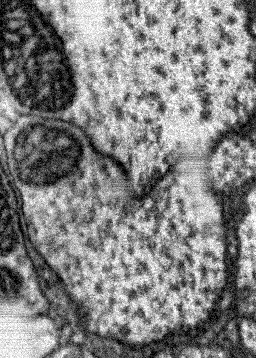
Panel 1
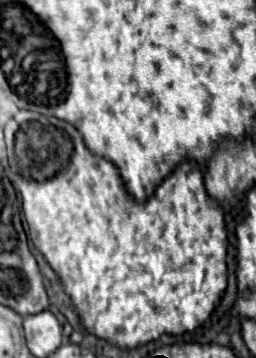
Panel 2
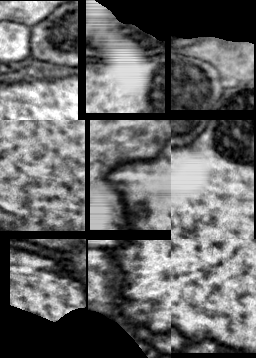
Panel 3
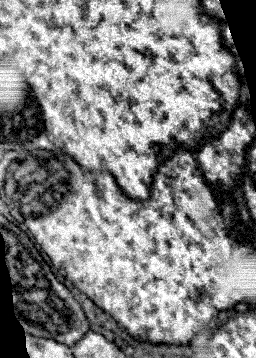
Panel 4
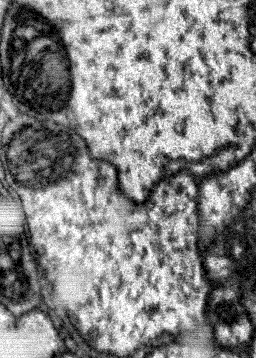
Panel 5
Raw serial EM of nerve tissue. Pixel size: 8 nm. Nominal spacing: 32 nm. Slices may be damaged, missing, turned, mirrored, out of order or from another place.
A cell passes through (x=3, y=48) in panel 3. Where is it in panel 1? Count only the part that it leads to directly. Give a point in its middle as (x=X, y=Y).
(x=40, y=339)

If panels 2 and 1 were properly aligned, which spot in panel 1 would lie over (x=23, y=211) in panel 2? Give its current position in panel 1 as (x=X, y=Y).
(x=21, y=212)

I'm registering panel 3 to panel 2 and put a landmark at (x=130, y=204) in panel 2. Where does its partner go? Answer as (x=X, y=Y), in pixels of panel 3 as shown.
(x=110, y=165)

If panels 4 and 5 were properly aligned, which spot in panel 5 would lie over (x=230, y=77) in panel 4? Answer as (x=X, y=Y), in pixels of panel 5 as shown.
(x=255, y=115)

